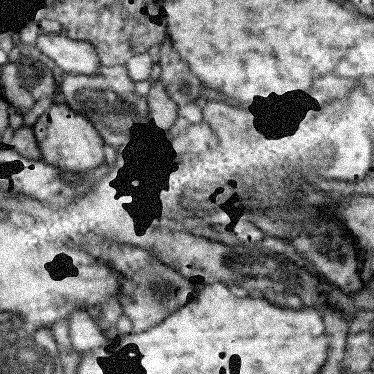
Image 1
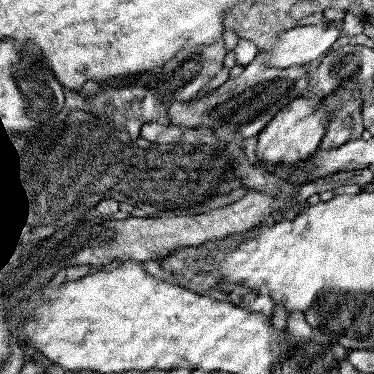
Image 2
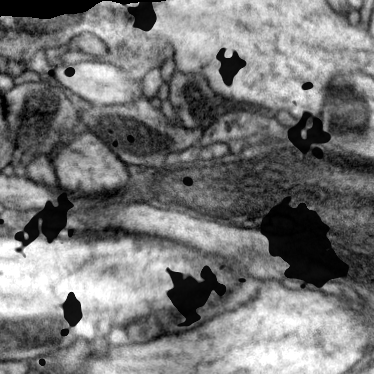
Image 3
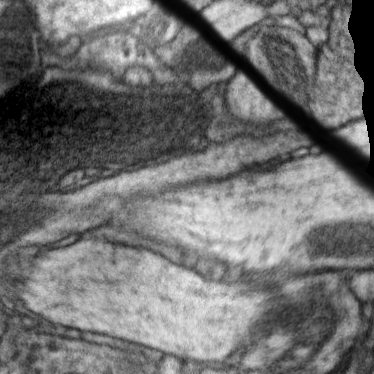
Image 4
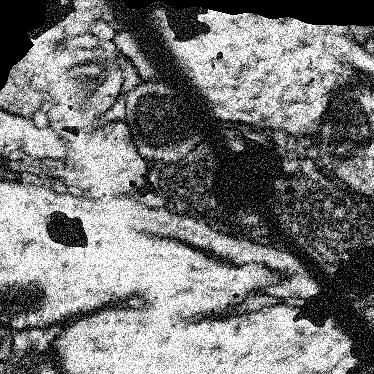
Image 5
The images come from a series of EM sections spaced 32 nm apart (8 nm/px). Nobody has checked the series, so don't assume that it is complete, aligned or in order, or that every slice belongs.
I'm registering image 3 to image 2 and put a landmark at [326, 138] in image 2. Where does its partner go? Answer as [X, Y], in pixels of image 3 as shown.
[49, 171]

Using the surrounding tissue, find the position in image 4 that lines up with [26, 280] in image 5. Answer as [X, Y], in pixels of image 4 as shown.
[333, 224]

